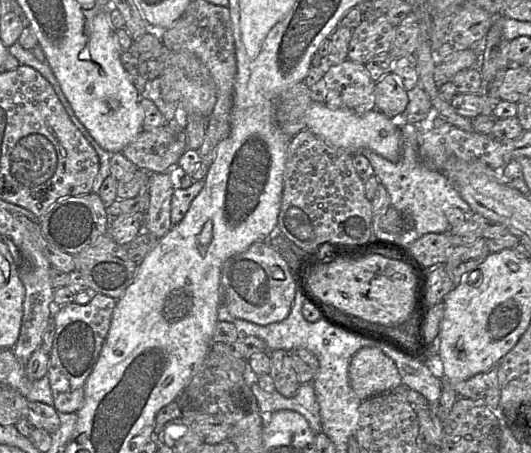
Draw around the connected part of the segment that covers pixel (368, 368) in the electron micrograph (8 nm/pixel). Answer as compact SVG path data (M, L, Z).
M363 347L355 353L349 366L349 380L361 401L402 385L395 362L375 347Z

